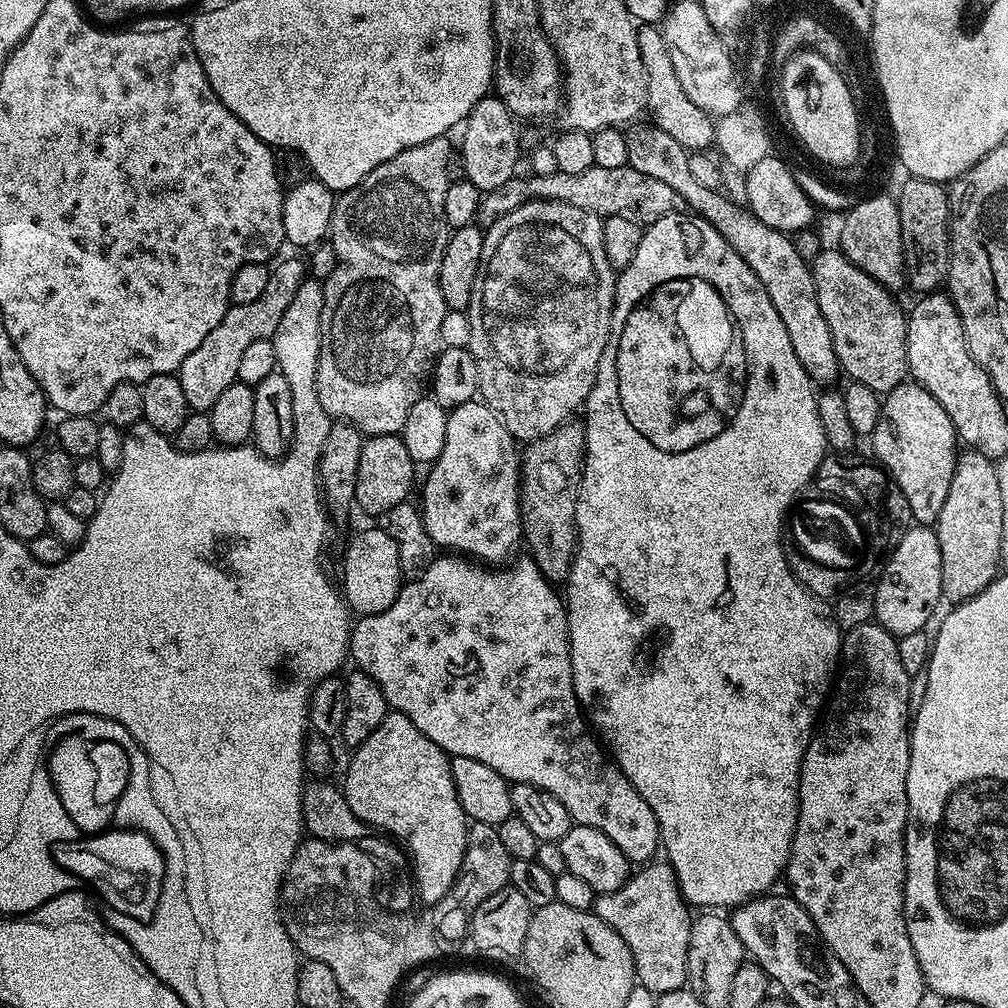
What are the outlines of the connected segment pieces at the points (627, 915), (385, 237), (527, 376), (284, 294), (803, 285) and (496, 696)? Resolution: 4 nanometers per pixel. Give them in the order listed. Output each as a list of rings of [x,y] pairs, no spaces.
[[[667,862],[656,863],[645,863],[639,870],[633,871],[627,882],[618,890],[599,893],[594,911],[598,918],[602,918],[602,922],[609,924],[618,933],[622,942],[626,942],[626,946],[630,946],[638,983],[646,986],[646,990],[659,994],[673,992],[688,984],[688,947],[694,916],[688,901],[680,893],[678,878],[672,865]]]
[[[439,136],[430,142],[422,142],[422,146],[410,146],[410,150],[402,150],[402,154],[394,154],[382,166],[378,166],[358,186],[339,193],[332,215],[332,231],[330,243],[336,251],[336,269],[328,280],[323,281],[324,309],[320,323],[320,357],[318,358],[318,402],[322,402],[322,410],[332,417],[333,421],[352,424],[365,437],[395,436],[403,433],[406,414],[410,414],[410,406],[418,402],[425,395],[430,384],[433,368],[436,367],[436,357],[441,351],[440,331],[444,328],[444,312],[446,305],[440,289],[440,263],[442,254],[448,245],[450,229],[446,222],[444,203],[446,190],[450,183],[446,174],[446,166],[454,155],[454,144],[448,136]]]
[[[529,200],[527,204],[518,206],[510,214],[498,218],[487,225],[482,242],[482,258],[478,266],[478,274],[474,278],[474,290],[470,294],[470,302],[466,309],[468,316],[468,341],[466,347],[471,352],[478,370],[478,396],[488,405],[494,414],[510,430],[517,442],[531,442],[550,434],[560,424],[569,423],[576,411],[583,409],[588,403],[588,395],[596,381],[598,362],[602,358],[602,350],[606,350],[606,342],[612,325],[612,311],[616,301],[617,269],[610,266],[610,258],[606,258],[606,250],[602,246],[603,219],[593,212],[578,210],[578,206],[559,204],[556,200]]]
[[[284,260],[277,268],[268,273],[268,285],[254,302],[249,304],[232,304],[222,322],[206,334],[198,350],[186,354],[180,363],[178,377],[181,382],[185,401],[192,412],[208,412],[218,402],[222,390],[226,386],[237,383],[238,366],[242,362],[242,354],[250,347],[250,342],[271,340],[278,330],[278,322],[282,322],[282,314],[286,314],[286,306],[290,306],[290,298],[298,294],[298,286],[306,278],[306,264],[301,260]]]
[[[633,123],[626,132],[628,167],[638,170],[638,174],[650,174],[650,178],[667,182],[678,194],[682,194],[685,205],[695,215],[710,222],[710,226],[714,226],[714,230],[722,234],[728,247],[740,255],[742,262],[746,262],[750,270],[754,270],[758,282],[762,282],[766,294],[770,294],[770,302],[774,302],[778,318],[782,318],[786,325],[786,334],[790,334],[794,354],[798,354],[798,362],[802,362],[808,377],[817,385],[824,384],[820,386],[835,385],[832,383],[835,382],[836,375],[841,375],[842,369],[834,354],[830,326],[826,326],[826,318],[822,318],[822,310],[818,306],[810,264],[794,250],[792,236],[787,232],[774,230],[774,226],[766,226],[766,222],[759,220],[747,207],[740,205],[739,208],[734,201],[727,200],[721,195],[721,191],[700,185],[690,170],[688,149],[674,142],[674,138],[666,134],[666,130],[657,128],[655,124],[640,123]]]
[[[459,554],[437,555],[425,572],[401,587],[398,598],[387,610],[382,614],[361,616],[353,623],[352,636],[348,640],[351,663],[356,663],[353,665],[359,671],[374,678],[374,682],[378,682],[391,711],[406,714],[406,718],[410,718],[410,722],[414,722],[414,726],[418,726],[418,730],[422,730],[422,734],[426,734],[426,738],[430,738],[430,742],[434,742],[443,752],[447,752],[449,757],[474,758],[474,762],[482,762],[490,766],[490,770],[498,770],[498,774],[502,774],[502,778],[512,784],[529,784],[554,794],[554,798],[558,798],[558,802],[562,802],[566,810],[570,810],[575,823],[602,830],[602,834],[606,834],[606,838],[610,838],[610,842],[614,842],[614,846],[618,846],[618,850],[622,850],[622,854],[626,854],[626,858],[633,865],[643,865],[651,861],[655,857],[652,855],[661,847],[660,827],[654,818],[654,810],[646,806],[646,798],[642,798],[642,794],[634,790],[632,783],[620,773],[620,769],[606,755],[605,749],[590,731],[590,725],[574,694],[568,641],[568,610],[561,593],[559,596],[552,589],[555,588],[553,581],[547,580],[542,570],[538,570],[531,555],[524,554],[521,560],[515,560],[513,559],[503,570],[497,570],[480,562],[473,563],[471,559]]]

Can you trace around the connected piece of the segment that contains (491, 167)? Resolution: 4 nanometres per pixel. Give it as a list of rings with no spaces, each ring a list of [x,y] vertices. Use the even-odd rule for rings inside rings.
[[[495,94],[481,98],[474,106],[474,110],[470,110],[470,114],[464,119],[462,125],[464,137],[461,138],[460,144],[458,140],[458,154],[464,159],[466,179],[482,194],[490,190],[498,190],[498,186],[510,182],[510,178],[517,175],[516,163],[520,160],[520,136],[516,133],[515,123],[517,124],[517,121],[514,119],[512,111]]]

